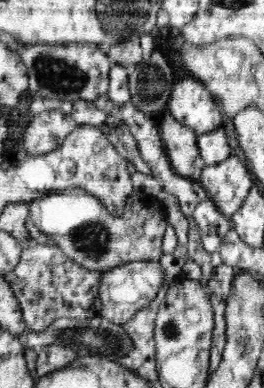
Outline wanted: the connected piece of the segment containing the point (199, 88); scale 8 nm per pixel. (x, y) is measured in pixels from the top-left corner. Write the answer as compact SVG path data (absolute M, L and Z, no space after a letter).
M195 79L173 85L166 110L177 122L192 128L199 136L221 127L219 108L207 87Z

